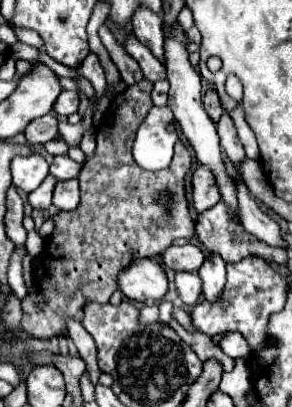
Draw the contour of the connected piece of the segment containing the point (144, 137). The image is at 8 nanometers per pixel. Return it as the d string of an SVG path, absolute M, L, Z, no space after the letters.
M152 107L140 125L134 141L134 159L148 171L160 171L172 161L178 135L168 127L174 125L174 115L168 107Z

